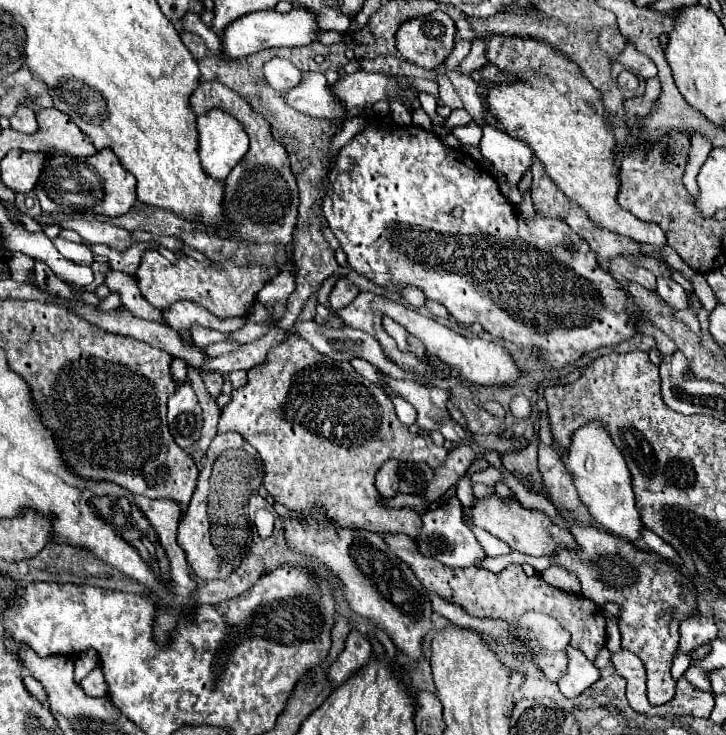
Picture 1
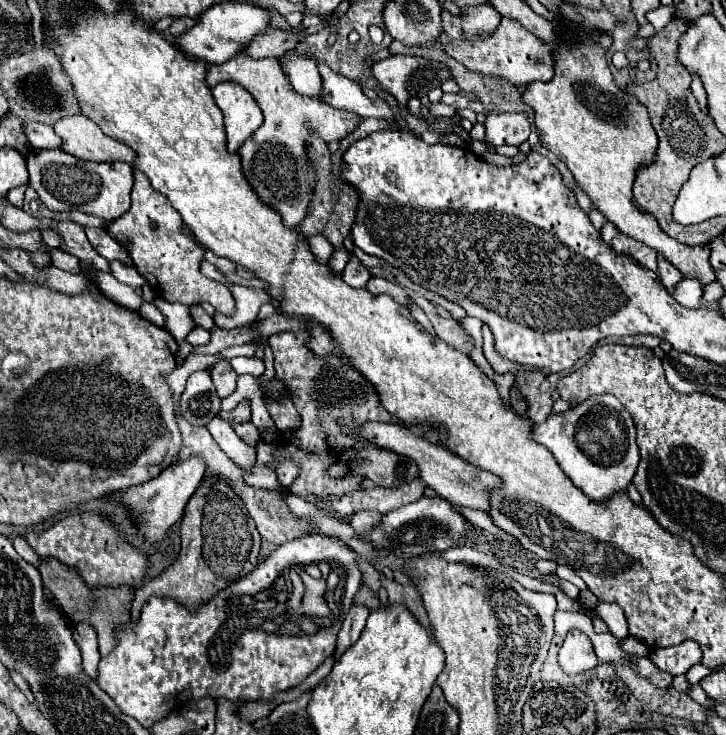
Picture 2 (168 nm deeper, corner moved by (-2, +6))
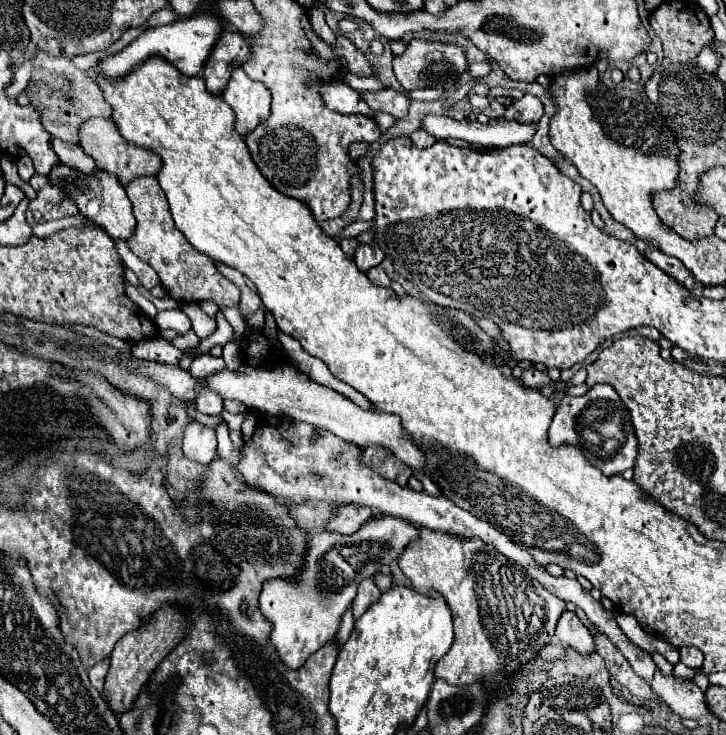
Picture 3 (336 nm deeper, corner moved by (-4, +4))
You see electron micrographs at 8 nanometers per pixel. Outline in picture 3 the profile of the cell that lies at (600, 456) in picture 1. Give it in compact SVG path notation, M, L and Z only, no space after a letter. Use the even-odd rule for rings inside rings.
M605 383L591 387L583 397L563 397L559 401L549 427L549 443L551 447L577 447L603 475L621 475L623 471L633 469L639 449L629 409L623 405L617 391Z

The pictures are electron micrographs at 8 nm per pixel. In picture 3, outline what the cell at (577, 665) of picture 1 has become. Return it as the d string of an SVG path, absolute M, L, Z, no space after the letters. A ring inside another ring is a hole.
M565 611L557 623L555 635L565 643L571 645L579 655L589 657L591 653L595 653L595 641L593 641L593 633L579 621L579 617L571 611Z

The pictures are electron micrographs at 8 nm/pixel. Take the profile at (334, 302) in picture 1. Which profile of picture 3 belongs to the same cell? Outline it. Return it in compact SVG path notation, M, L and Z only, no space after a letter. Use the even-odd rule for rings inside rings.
M359 245L357 251L355 251L353 261L355 261L355 265L357 265L359 271L367 273L371 267L379 265L379 263L383 261L383 257L385 257L383 251L379 251L377 247L371 247L371 245Z

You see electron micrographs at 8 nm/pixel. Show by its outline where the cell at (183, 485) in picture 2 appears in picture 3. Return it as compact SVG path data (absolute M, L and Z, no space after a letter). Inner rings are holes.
M191 421L191 427L187 427L187 431L183 435L185 457L195 463L209 465L215 457L215 447L217 447L215 431L197 421Z

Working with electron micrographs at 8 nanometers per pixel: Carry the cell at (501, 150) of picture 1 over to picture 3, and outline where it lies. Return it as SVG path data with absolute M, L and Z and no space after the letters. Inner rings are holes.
M523 95L515 99L503 113L503 119L517 121L517 123L537 123L543 117L543 105L533 95Z

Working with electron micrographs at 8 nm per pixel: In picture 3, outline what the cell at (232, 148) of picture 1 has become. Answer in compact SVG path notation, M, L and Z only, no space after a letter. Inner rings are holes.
M237 67L237 71L231 75L221 95L235 111L235 131L241 137L247 137L259 123L269 117L271 93L261 83L245 77L241 67Z

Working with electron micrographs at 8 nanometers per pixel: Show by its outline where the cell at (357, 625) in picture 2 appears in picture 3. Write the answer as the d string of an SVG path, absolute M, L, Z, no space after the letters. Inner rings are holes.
M373 577L363 579L363 581L359 583L359 591L357 591L357 597L355 597L353 607L351 607L351 609L353 609L353 619L357 621L373 603L377 603L379 595L381 595L381 591L375 587Z

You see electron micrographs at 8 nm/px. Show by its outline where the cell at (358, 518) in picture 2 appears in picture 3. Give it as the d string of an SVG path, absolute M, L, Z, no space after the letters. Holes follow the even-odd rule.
M345 505L339 509L337 517L327 523L327 529L339 531L343 535L353 535L367 519L371 519L373 511L363 505Z

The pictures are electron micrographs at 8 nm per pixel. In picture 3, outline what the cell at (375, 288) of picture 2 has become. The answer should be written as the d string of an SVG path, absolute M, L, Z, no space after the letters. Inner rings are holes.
M379 265L379 267L373 267L373 269L367 273L367 277L369 277L369 281L371 281L373 285L377 285L377 287L389 287L389 285L391 285L391 279L387 277L387 273L383 271L381 265Z

